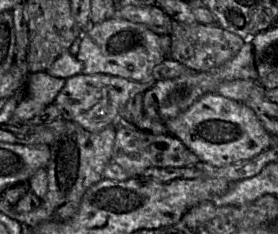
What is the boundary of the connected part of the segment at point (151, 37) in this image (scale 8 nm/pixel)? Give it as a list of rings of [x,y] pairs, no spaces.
[[[115,16],[90,24],[79,38],[75,56],[82,63],[84,74],[109,74],[135,82],[150,80],[154,68],[165,58],[158,34],[143,24]]]

